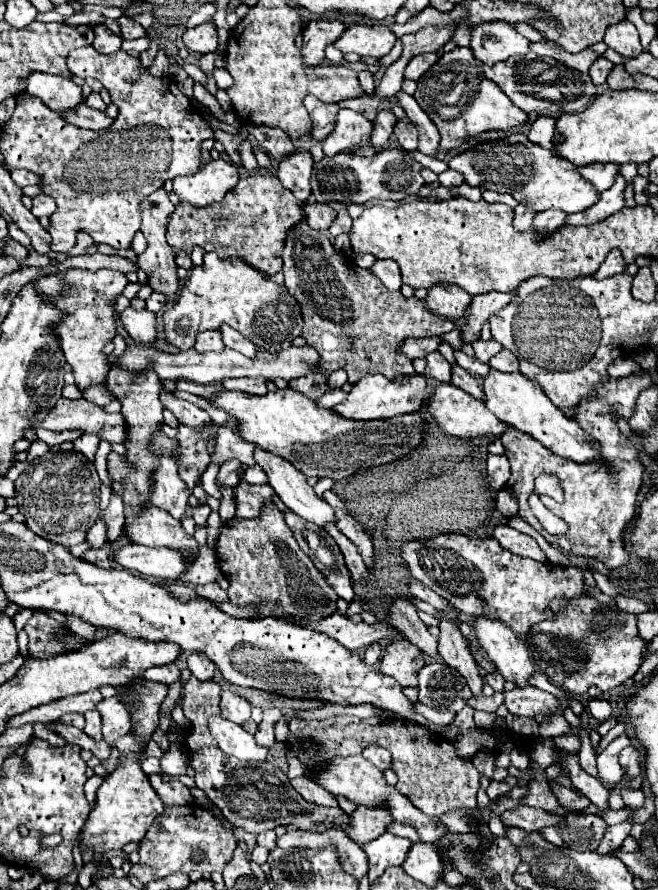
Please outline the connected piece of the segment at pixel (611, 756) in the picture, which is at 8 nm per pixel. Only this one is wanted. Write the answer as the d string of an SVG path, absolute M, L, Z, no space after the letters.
M622 732L598 754L598 772L600 772L602 780L606 780L606 782L622 780L622 766L618 764L618 756L630 744L632 744L632 738L626 732Z

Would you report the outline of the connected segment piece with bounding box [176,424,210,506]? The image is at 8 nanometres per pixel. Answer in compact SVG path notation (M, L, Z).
M178 426L178 434L176 434L176 440L178 440L178 470L180 470L180 476L182 480L186 482L186 486L190 486L190 506L198 506L198 498L192 494L194 490L195 480L204 472L204 468L210 464L210 456L206 452L206 438L208 436L200 436L200 434L206 434L206 426L196 430L196 428L188 428L188 426Z

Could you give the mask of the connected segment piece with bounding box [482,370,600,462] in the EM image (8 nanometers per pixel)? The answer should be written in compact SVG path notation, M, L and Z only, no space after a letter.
M490 370L488 376L482 382L484 394L486 394L486 408L504 424L532 436L542 446L550 448L562 458L570 458L574 462L590 462L598 456L600 446L594 442L572 418L566 418L544 394L538 382L526 378L524 374L502 374L498 370Z

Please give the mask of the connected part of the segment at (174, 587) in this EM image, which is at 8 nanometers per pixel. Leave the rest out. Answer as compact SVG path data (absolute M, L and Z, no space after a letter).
M164 584L164 588L170 588L170 592L174 592L174 596L182 598L182 600L190 600L190 598L198 598L198 594L194 592L194 586L186 586L186 584Z

